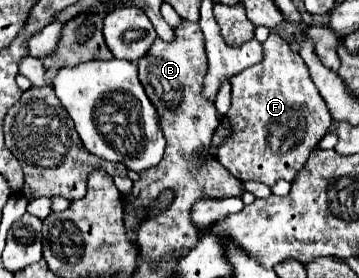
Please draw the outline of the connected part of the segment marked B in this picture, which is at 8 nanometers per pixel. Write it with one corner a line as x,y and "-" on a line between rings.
183,20
179,26
173,28
175,38
173,42
157,40
147,50
143,58
139,58
139,80
149,96
149,100
155,104
161,130
165,134
167,146
163,160
139,174
139,180
135,182
131,194
125,200
125,212
139,210
141,206
149,206
163,190
173,190
175,198
169,204
165,212
161,212
155,218
147,218
139,226
139,248
141,256
147,262
157,262
167,256
185,256
199,240
197,228
191,224
191,206
199,198
229,198
229,196
241,196
243,188
237,178
233,178
219,162
217,158
207,158
201,166
197,164
195,154
209,148
211,136
219,124
215,104
205,100
201,96
203,78
207,74
207,54
205,54
205,42
199,24

